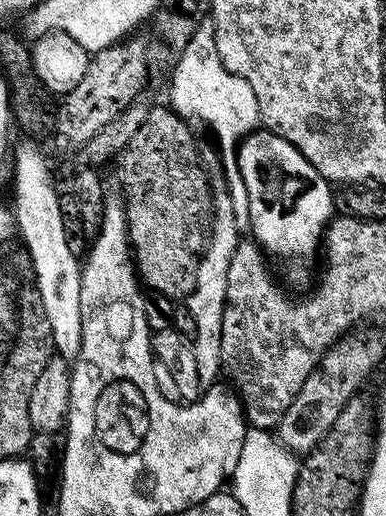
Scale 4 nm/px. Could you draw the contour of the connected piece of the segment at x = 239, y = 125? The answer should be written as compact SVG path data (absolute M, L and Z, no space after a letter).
M205 19L200 22L176 61L173 82L169 85L172 108L185 115L189 115L189 112L197 113L199 120L209 124L210 131L217 136L218 143L229 155L236 154L238 145L250 133L258 132L261 125L259 99L255 99L255 91L251 91L245 78L235 75L225 64L217 48L212 20Z

